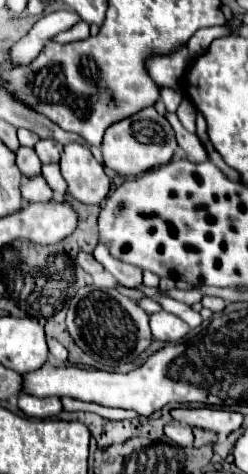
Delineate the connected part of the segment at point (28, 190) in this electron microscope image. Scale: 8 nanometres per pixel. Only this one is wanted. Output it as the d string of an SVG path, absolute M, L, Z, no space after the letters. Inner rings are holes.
M35 175L33 179L29 177L23 181L21 195L25 201L49 201L53 197L53 191L41 175Z

